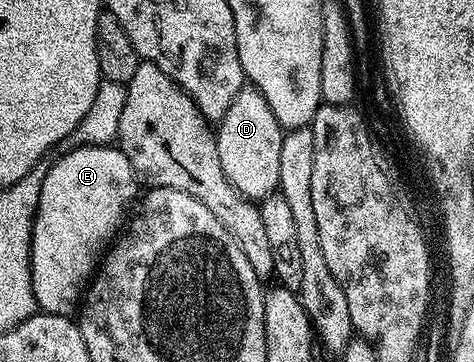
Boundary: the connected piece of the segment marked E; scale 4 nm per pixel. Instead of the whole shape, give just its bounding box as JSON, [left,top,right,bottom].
[32,144,138,316]

